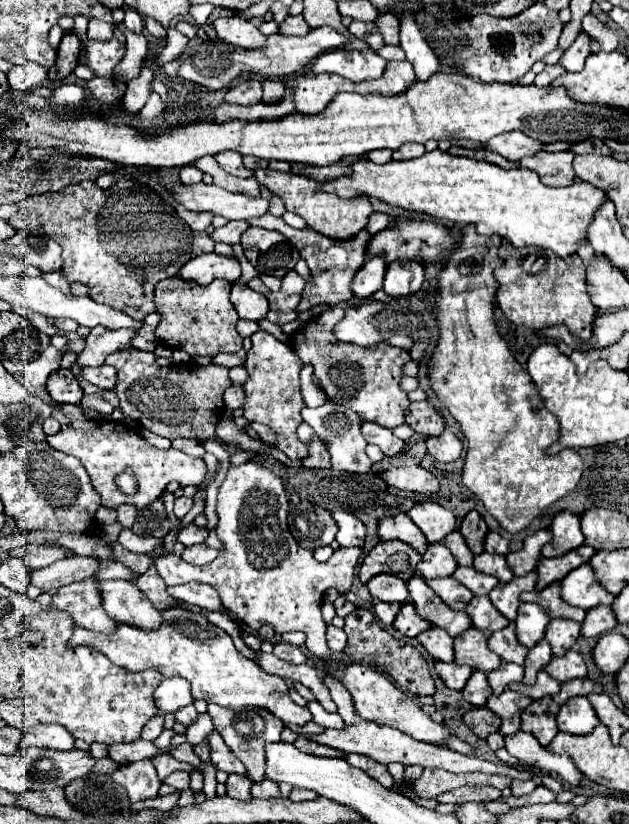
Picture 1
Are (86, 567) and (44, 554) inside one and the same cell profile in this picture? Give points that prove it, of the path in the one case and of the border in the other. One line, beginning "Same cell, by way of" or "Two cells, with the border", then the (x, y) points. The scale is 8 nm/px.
Two cells, with the border (30, 570), (42, 569), (47, 565), (52, 565), (55, 561), (59, 561), (59, 559), (66, 559), (73, 554)

